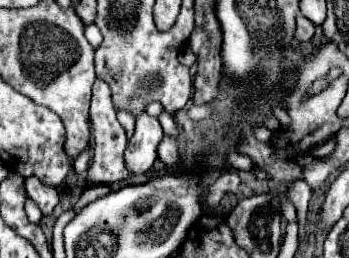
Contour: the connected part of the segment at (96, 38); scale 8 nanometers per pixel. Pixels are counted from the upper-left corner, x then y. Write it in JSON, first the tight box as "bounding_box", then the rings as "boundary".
{"bounding_box":[84,24,103,50],"boundary":[[[94,24],[85,25],[84,33],[86,38],[88,38],[88,41],[96,50],[103,41],[103,36],[99,28]]]}

